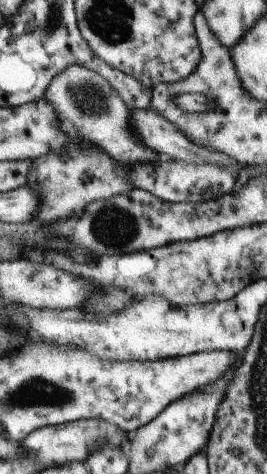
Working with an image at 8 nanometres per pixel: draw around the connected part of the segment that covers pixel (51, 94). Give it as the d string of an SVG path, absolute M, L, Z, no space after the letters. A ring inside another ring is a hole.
M71 64L55 74L47 84L43 97L57 114L57 128L69 138L83 138L97 146L111 159L121 164L151 164L159 159L153 150L147 150L129 128L130 108L123 104L119 94L107 84L105 78L83 66Z

